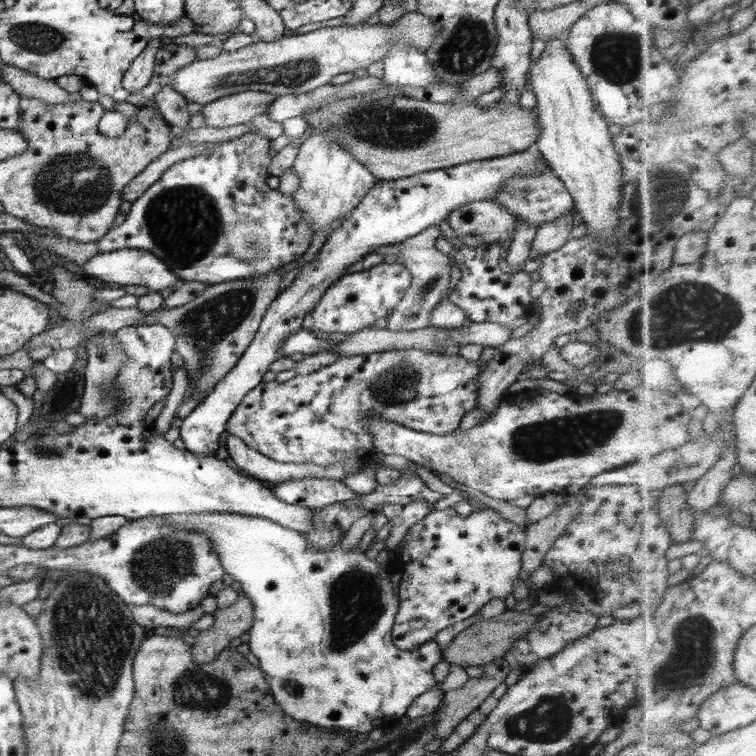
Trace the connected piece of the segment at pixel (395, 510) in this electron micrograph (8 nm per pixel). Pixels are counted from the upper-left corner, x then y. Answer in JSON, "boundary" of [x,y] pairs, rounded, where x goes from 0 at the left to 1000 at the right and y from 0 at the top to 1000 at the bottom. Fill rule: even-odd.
{"boundary":[[[550,661],[542,667],[501,667],[497,676],[513,684],[517,694],[516,709],[511,712],[511,729],[524,725],[536,713],[538,702],[574,675],[574,667]]]}

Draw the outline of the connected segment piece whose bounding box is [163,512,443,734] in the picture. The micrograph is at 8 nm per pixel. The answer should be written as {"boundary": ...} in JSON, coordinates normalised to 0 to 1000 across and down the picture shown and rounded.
{"boundary":[[[288,677],[229,680],[217,681],[216,685],[218,693],[226,694],[233,702],[258,702],[259,705],[266,705],[272,713],[280,714],[283,733],[288,735],[298,757],[308,767],[317,770],[320,775],[319,784],[333,794],[337,816],[329,833],[329,860],[341,870],[344,876],[341,885],[353,894],[352,899],[357,905],[360,921],[364,922],[370,937],[389,952],[405,955],[423,963],[485,971],[492,968],[492,966],[497,966],[497,963],[516,963],[520,959],[525,959],[529,950],[537,947],[540,935],[552,921],[579,906],[574,898],[571,884],[586,873],[586,868],[582,853],[574,845],[545,860],[532,860],[519,851],[517,831],[522,823],[524,808],[526,808],[528,803],[528,778],[524,774],[525,769],[517,763],[511,750],[500,746],[500,741],[488,739],[485,733],[470,725],[466,728],[452,726],[450,721],[421,729],[415,725],[415,720],[410,720],[409,714],[405,714],[394,704],[374,698],[370,693],[365,693],[358,688],[333,681]]]}

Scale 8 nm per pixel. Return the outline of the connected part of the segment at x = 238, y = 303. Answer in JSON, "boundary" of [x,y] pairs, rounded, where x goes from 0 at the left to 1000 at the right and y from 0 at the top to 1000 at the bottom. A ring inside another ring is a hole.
{"boundary":[[[370,352],[341,368],[275,377],[257,397],[233,407],[212,407],[198,414],[196,423],[185,425],[185,430],[214,429],[225,435],[233,450],[231,464],[243,476],[242,487],[250,505],[247,511],[255,517],[250,521],[259,528],[272,525],[331,458],[347,419],[370,388],[377,362],[376,352]]]}

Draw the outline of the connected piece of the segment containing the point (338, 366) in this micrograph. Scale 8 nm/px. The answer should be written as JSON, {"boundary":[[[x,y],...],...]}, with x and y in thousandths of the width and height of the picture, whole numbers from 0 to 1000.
{"boundary":[[[540,460],[537,463],[516,463],[508,466],[495,466],[481,471],[452,471],[442,476],[437,484],[430,484],[422,491],[405,495],[405,497],[390,496],[386,501],[378,505],[368,505],[365,503],[357,505],[347,504],[336,516],[325,520],[325,525],[320,533],[312,540],[302,556],[299,570],[303,575],[312,577],[320,581],[336,597],[344,598],[348,603],[373,611],[374,614],[421,614],[421,618],[434,619],[444,614],[456,614],[456,608],[462,606],[489,606],[495,595],[495,581],[488,574],[488,553],[493,548],[505,550],[516,556],[521,561],[529,561],[536,566],[550,569],[550,571],[563,571],[569,575],[590,575],[601,573],[607,569],[611,553],[618,545],[630,541],[631,534],[631,517],[632,517],[632,496],[635,496],[635,487],[630,478],[616,476],[607,468],[581,468],[579,466],[561,466],[550,460]]]}

